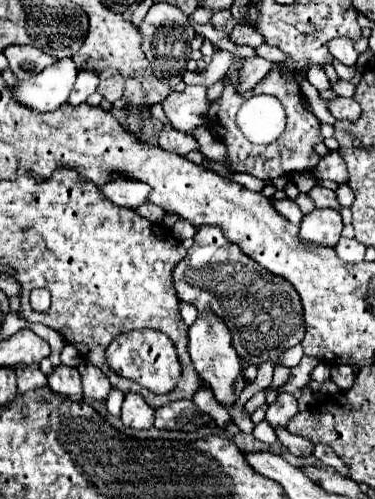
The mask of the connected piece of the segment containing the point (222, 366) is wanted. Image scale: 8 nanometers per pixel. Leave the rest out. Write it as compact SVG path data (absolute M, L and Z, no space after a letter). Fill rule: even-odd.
M209 311L199 313L199 317L195 319L195 323L189 327L189 355L193 359L193 365L197 369L197 373L203 377L203 381L211 387L215 399L227 407L227 411L233 417L233 423L243 431L243 433L251 433L253 431L253 421L249 415L245 415L241 409L231 407L235 403L235 395L233 395L233 383L235 377L241 371L239 365L239 355L233 351L233 343L231 343L231 331L229 327L225 327L225 323L221 323L221 319L217 319L215 315L209 315Z

